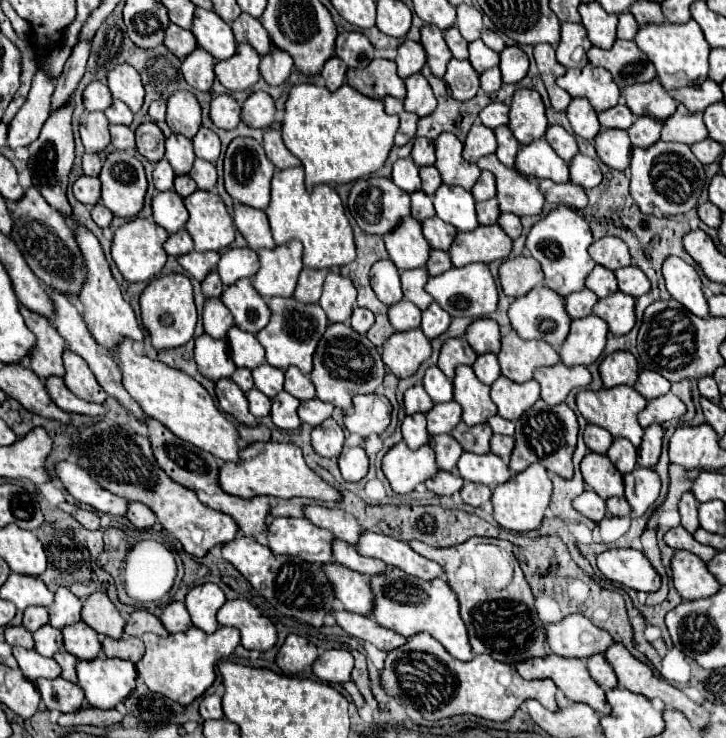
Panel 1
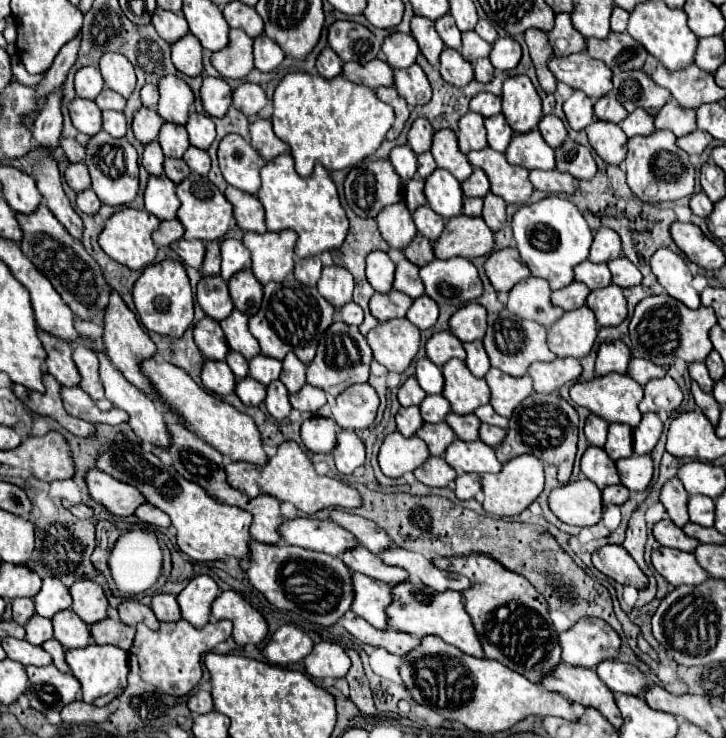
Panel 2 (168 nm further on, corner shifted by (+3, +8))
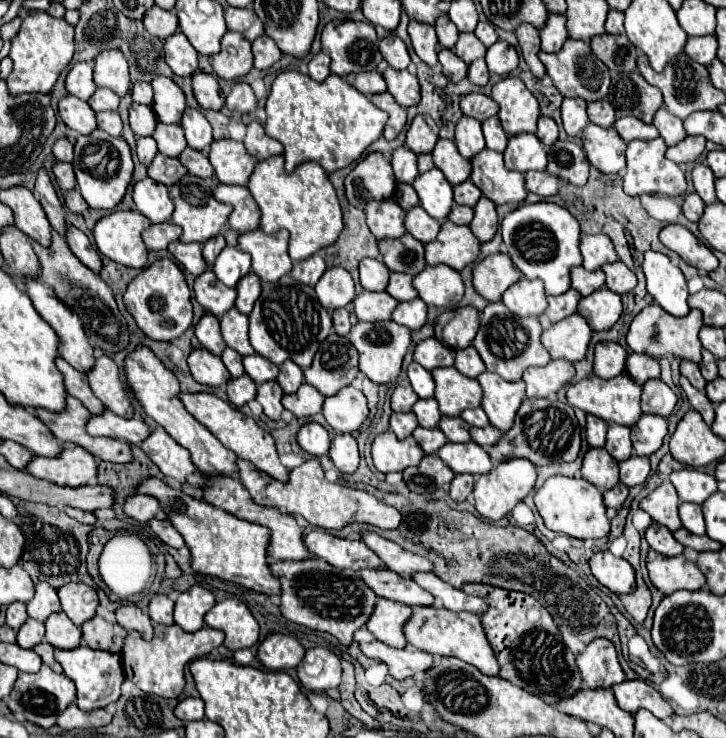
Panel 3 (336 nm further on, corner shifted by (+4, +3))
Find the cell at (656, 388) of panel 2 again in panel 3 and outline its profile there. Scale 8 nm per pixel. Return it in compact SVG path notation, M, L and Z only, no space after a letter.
M660 378L646 382L642 388L642 412L644 414L658 414L658 416L668 418L676 402L678 402L676 394Z

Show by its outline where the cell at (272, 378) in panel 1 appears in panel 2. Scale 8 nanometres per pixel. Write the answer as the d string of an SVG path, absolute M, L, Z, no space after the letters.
M259 353L249 361L249 375L263 385L269 385L271 381L279 379L279 373L281 373L281 361L277 359Z

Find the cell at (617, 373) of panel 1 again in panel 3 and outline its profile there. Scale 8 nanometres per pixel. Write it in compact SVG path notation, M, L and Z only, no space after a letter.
M600 342L594 350L594 374L602 378L614 378L624 372L626 350L616 342Z

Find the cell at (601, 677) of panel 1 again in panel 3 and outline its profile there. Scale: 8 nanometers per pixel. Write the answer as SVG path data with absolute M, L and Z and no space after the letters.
M626 680L618 686L612 686L612 692L618 706L630 714L636 714L642 708L650 710L660 720L668 720L674 714L672 706L658 694L658 690L644 680Z

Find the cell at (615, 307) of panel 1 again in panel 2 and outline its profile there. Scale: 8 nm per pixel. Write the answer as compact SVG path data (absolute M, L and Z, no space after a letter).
M609 285L599 291L591 291L587 297L587 305L595 313L597 301L597 323L601 327L615 327L627 317L627 297L619 285Z

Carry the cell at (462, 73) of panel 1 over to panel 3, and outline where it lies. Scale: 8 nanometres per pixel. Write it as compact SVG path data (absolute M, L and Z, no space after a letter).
M442 48L438 52L438 60L440 60L442 68L444 68L444 76L450 78L452 82L460 82L462 78L466 78L466 72L468 72L466 62L462 62L452 50Z

